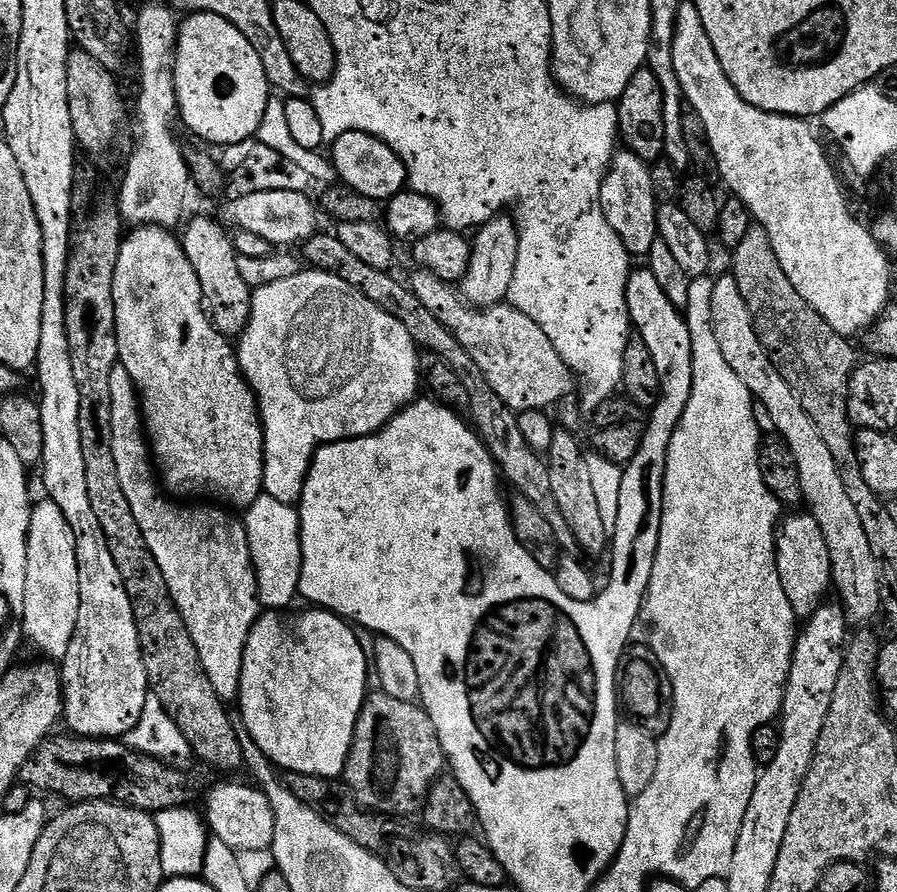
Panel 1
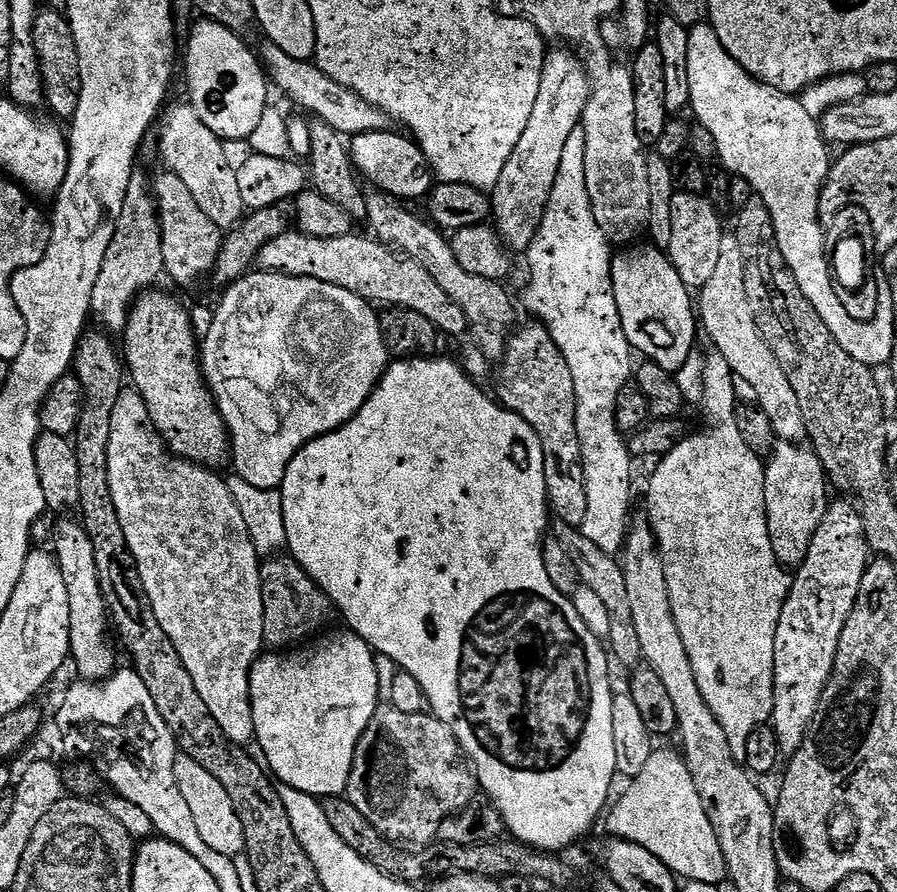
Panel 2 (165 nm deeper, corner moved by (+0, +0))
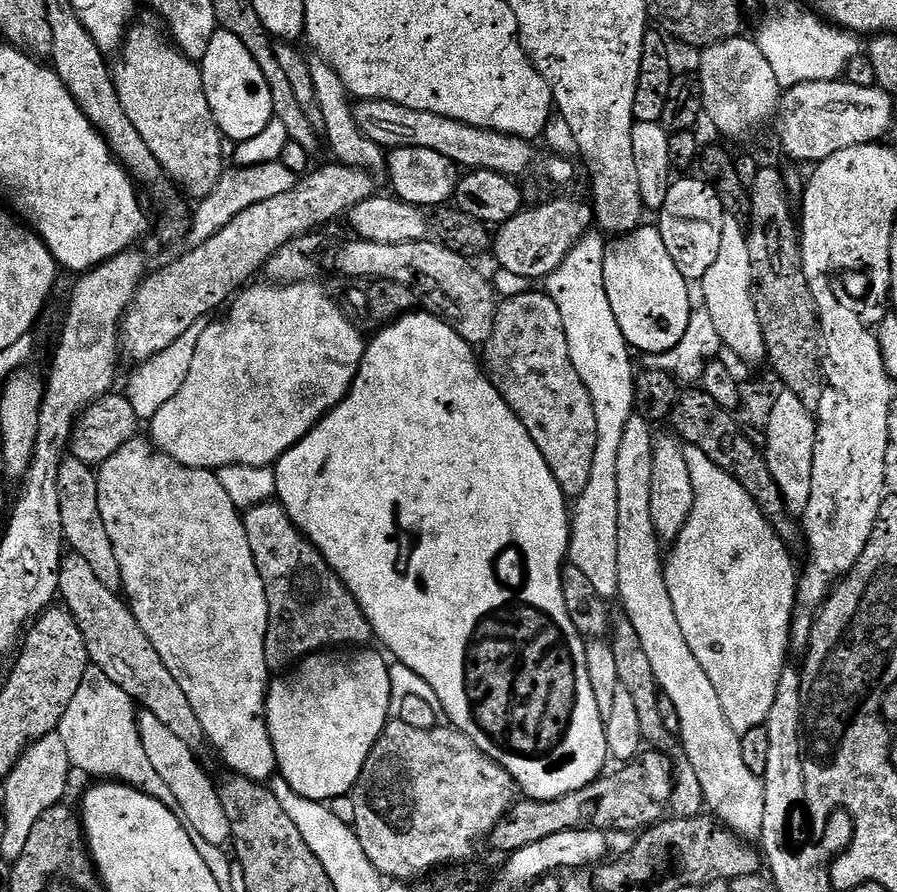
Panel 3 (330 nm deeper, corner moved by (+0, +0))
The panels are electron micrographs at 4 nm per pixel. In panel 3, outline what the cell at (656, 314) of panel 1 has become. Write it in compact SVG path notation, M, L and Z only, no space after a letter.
M641 225L609 241L605 250L603 284L629 347L640 350L643 355L670 351L682 340L694 303L690 298L689 281L679 273L670 257L659 227Z

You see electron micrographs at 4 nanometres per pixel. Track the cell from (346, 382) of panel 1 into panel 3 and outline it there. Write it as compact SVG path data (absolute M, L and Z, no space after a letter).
M303 280L301 284L256 283L245 287L231 301L230 307L227 309L228 317L225 320L213 319L206 326L206 330L202 330L202 338L198 338L198 346L194 349L194 363L190 365L190 374L186 374L186 382L182 382L182 390L178 390L178 394L174 394L174 398L170 398L170 402L163 404L150 421L150 428L152 428L150 440L156 451L164 453L174 462L187 468L219 470L235 464L245 464L255 468L275 465L280 457L285 456L302 438L306 438L306 434L310 434L312 427L327 412L334 410L346 398L360 369L366 347L365 337L362 335L361 329L348 321L348 316L344 313L343 308L333 299L325 285L323 288L322 285L316 284L317 282L312 280Z

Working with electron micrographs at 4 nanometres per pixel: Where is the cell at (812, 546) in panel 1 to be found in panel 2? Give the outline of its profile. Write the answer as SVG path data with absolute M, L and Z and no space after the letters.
M780 442L773 448L771 456L767 457L764 466L764 493L766 494L766 518L770 530L770 546L774 546L774 558L778 558L778 562L785 569L799 568L806 558L814 532L818 530L830 503L828 488L830 489L830 481L824 474L822 462L811 447L800 442Z

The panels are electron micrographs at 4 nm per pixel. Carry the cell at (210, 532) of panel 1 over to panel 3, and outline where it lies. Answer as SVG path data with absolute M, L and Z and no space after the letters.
M137 438L126 442L114 458L100 465L96 472L98 482L98 510L102 510L102 522L106 526L106 534L110 534L110 542L114 546L114 554L118 558L118 566L122 566L123 595L132 609L134 618L138 618L138 626L146 630L146 638L158 650L162 662L166 662L166 670L174 674L174 682L182 686L190 706L194 706L194 714L198 714L198 722L202 722L207 743L213 744L220 751L220 756L233 769L237 776L248 780L268 782L277 775L274 742L270 742L270 730L266 718L266 702L270 673L266 666L266 630L268 629L268 603L266 602L266 586L262 586L262 574L258 574L258 566L254 562L254 553L250 550L250 538L246 538L246 526L241 509L234 506L230 494L222 486L219 475L206 468L187 468L171 460L169 456L156 451L147 439Z

